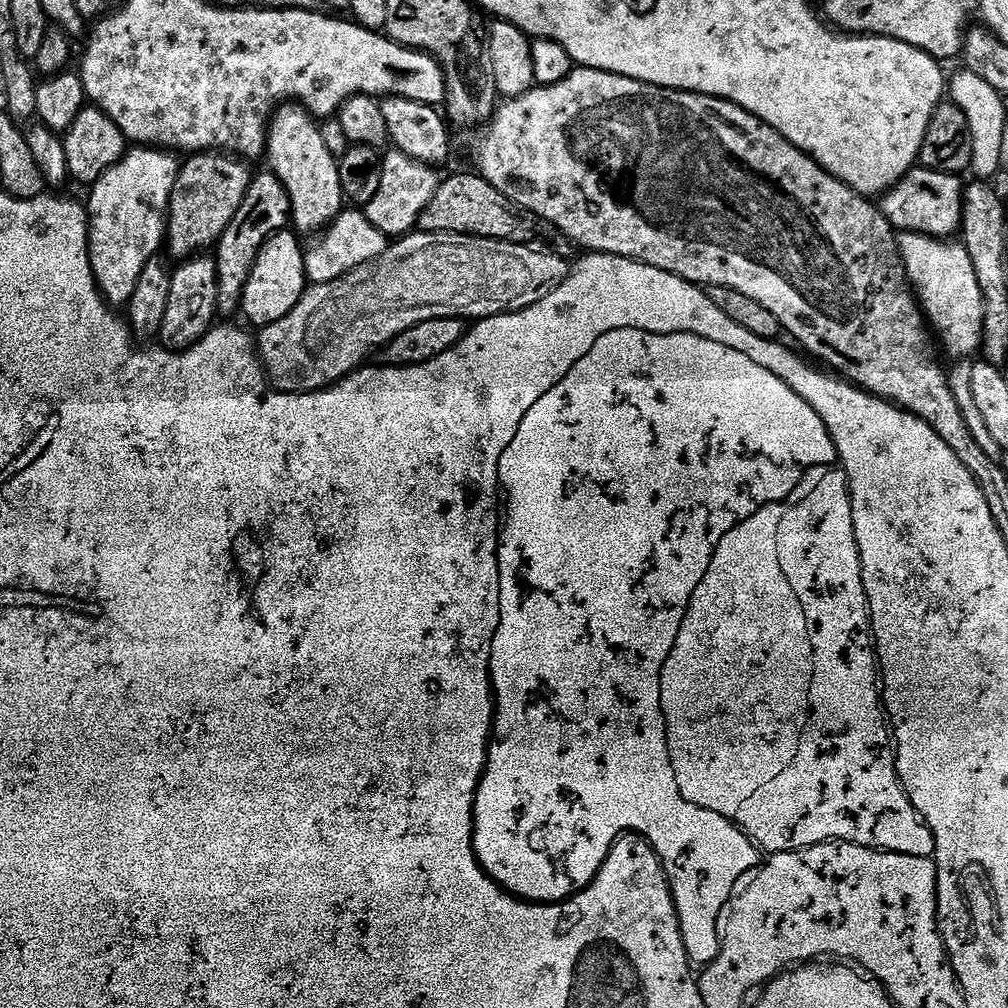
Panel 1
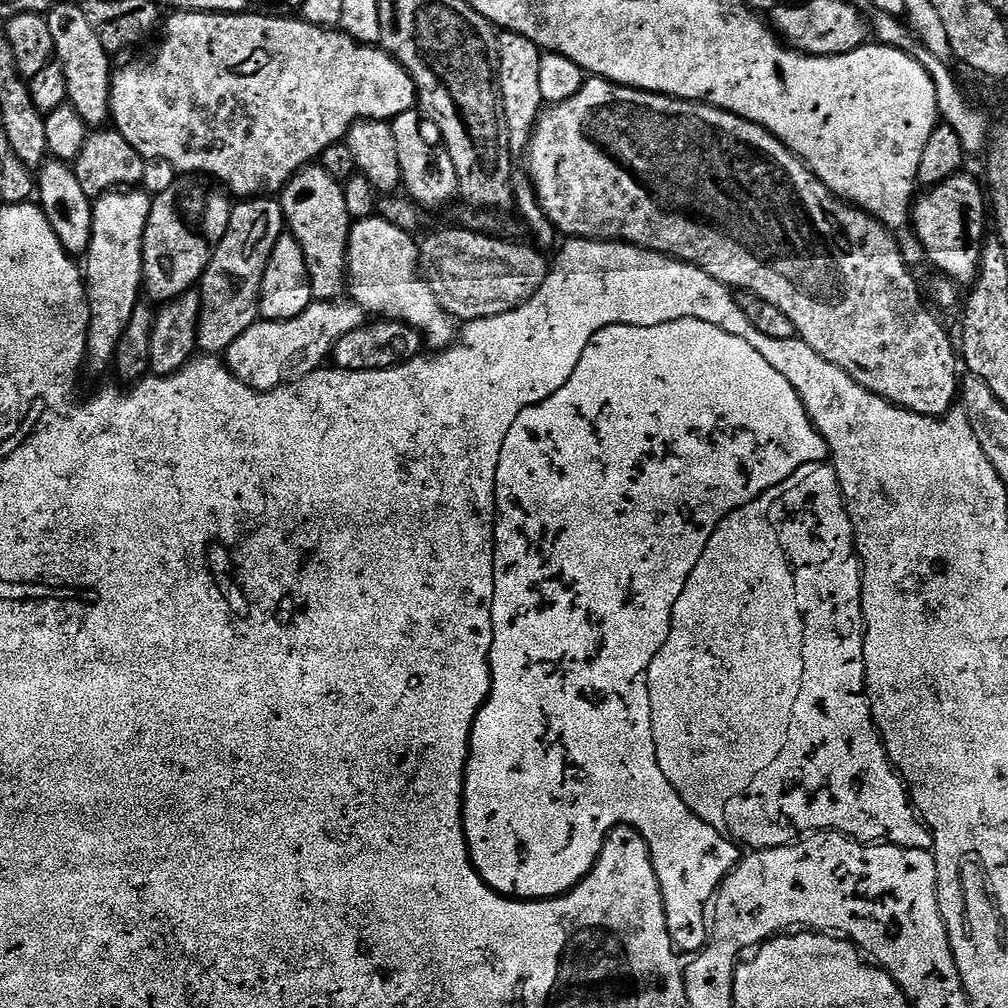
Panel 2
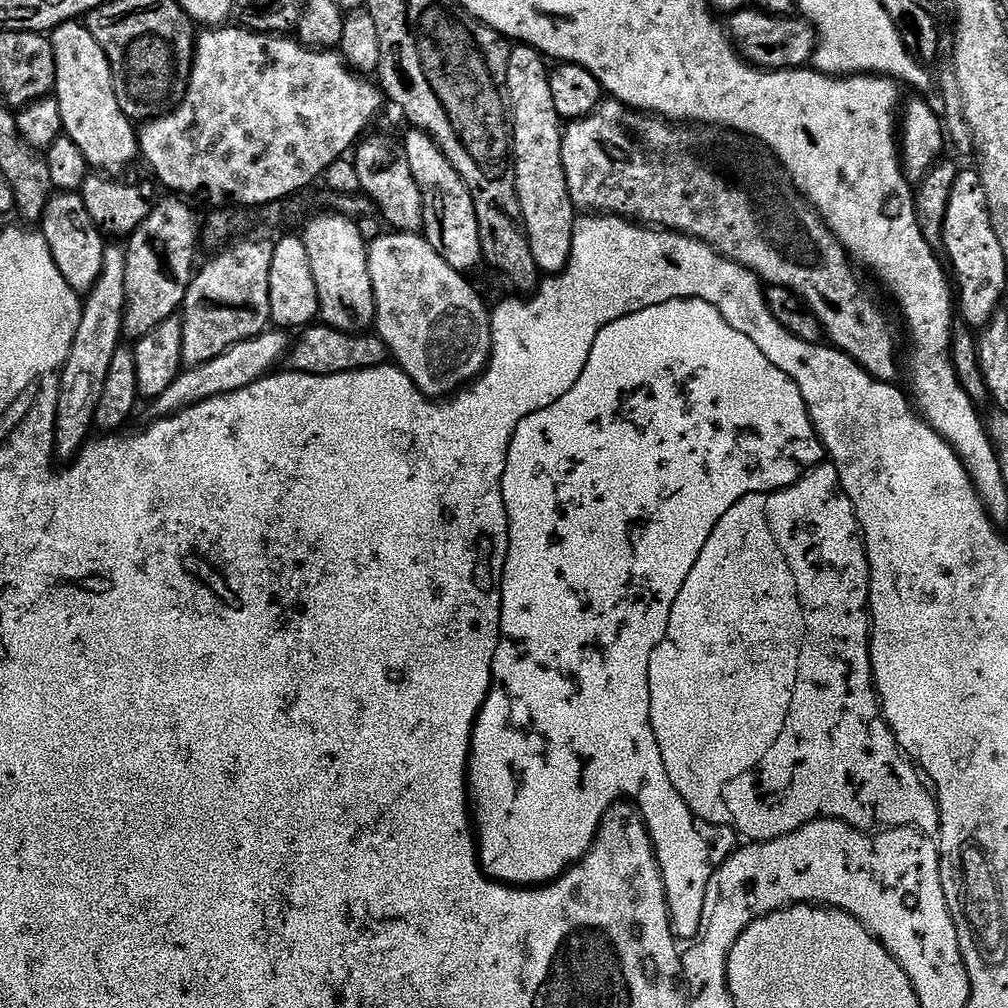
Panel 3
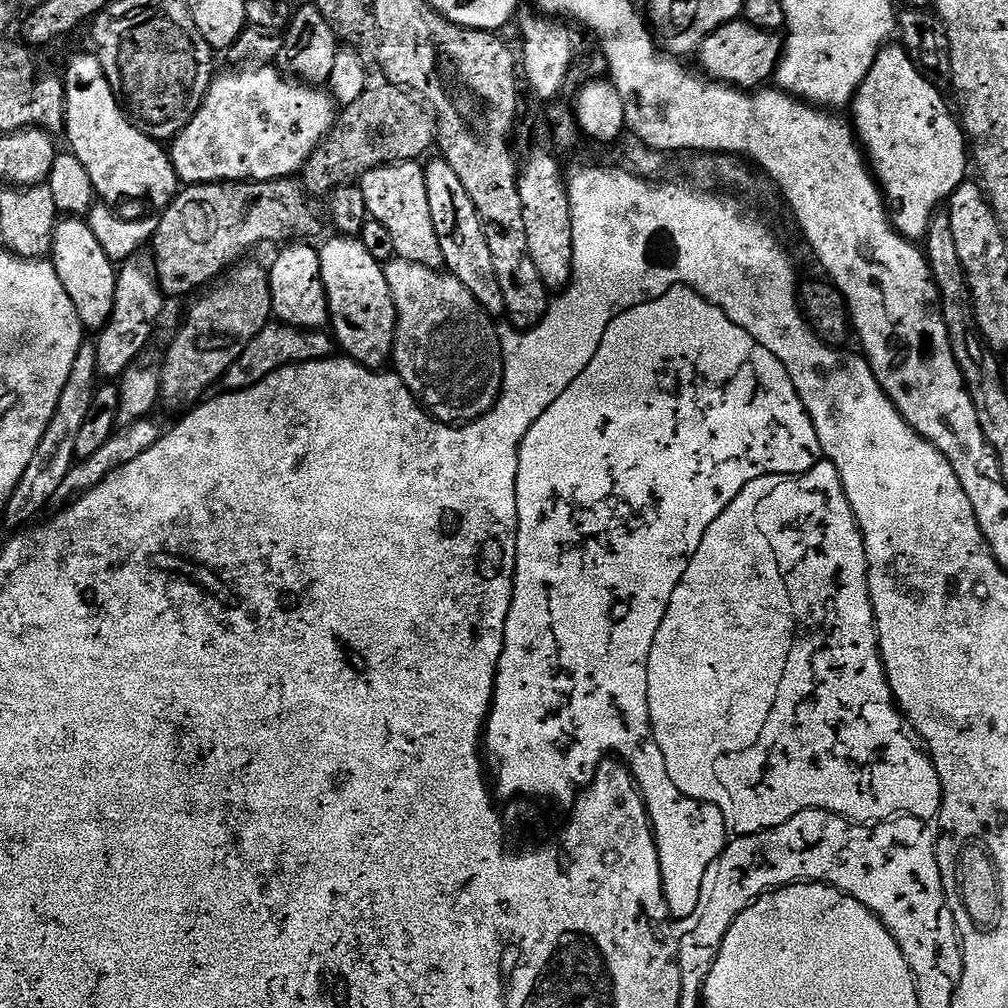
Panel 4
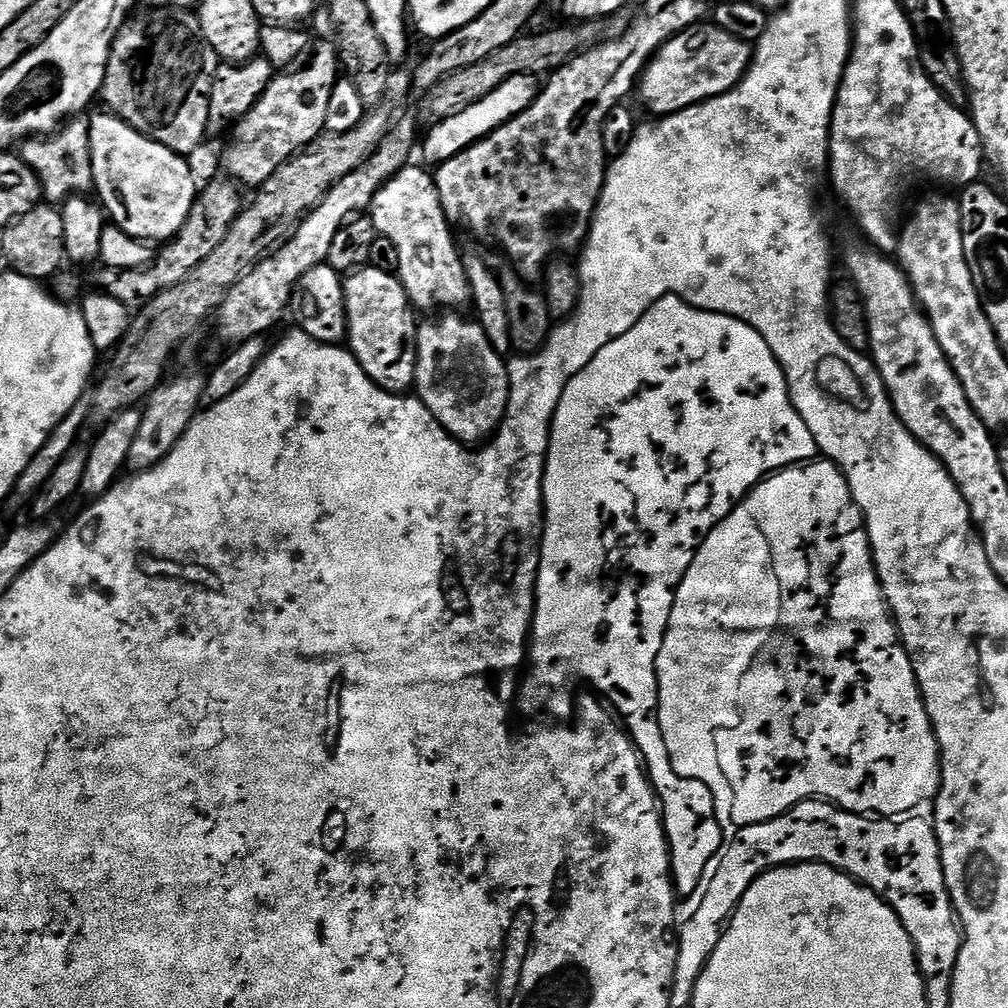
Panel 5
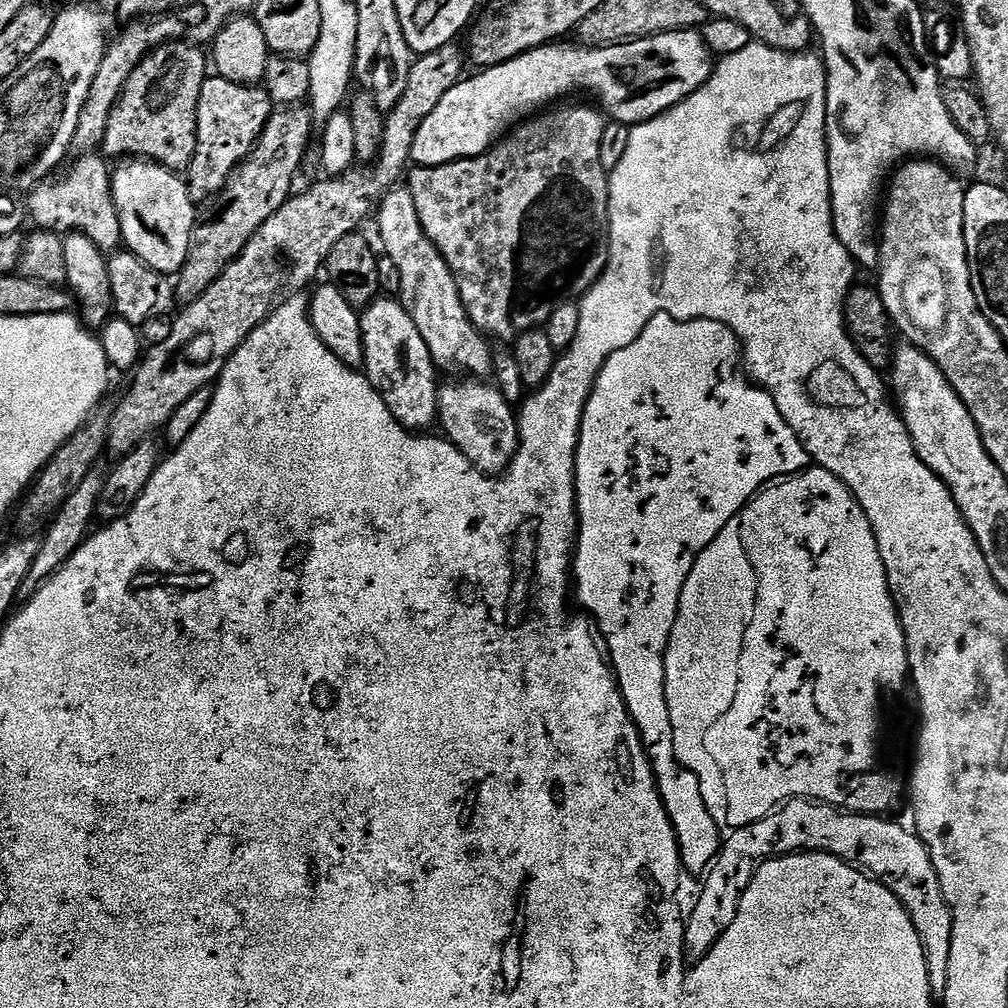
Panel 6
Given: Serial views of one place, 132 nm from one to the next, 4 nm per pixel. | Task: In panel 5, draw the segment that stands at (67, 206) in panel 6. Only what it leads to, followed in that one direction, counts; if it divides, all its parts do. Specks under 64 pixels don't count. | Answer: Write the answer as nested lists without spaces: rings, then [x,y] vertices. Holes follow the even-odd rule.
[[[83,115],[73,116],[55,132],[43,137],[25,140],[19,145],[21,160],[34,170],[44,191],[43,199],[49,205],[60,206],[69,196],[88,194],[94,188],[94,170],[90,154],[90,123]]]

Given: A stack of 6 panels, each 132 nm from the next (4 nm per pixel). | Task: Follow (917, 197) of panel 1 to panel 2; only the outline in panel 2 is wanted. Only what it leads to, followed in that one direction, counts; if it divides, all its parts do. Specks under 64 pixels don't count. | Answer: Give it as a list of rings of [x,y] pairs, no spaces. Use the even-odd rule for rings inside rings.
[[[957,174],[951,176],[946,182],[929,187],[925,192],[928,193],[924,197],[921,195],[915,201],[910,224],[913,229],[916,227],[914,235],[924,248],[927,263],[932,263],[934,267],[942,271],[940,273],[957,285],[971,285],[975,281],[976,273],[980,270],[980,255],[984,252],[986,243],[986,235],[984,236],[985,189],[979,179],[965,174]]]

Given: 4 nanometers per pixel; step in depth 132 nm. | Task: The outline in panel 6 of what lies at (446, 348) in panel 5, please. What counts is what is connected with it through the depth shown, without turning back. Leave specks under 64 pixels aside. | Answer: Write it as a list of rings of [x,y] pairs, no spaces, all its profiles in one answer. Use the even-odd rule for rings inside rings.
[[[460,378],[457,384],[439,385],[438,424],[444,427],[443,435],[461,454],[474,465],[479,472],[485,474],[503,474],[510,465],[520,445],[520,426],[517,413],[506,402],[495,383],[485,382],[480,378]]]

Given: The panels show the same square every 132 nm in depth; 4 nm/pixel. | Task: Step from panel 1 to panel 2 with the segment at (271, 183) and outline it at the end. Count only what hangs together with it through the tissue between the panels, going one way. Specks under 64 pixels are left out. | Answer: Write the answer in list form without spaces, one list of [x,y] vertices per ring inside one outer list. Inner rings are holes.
[[[267,196],[244,198],[233,207],[230,214],[230,226],[226,226],[226,234],[222,234],[222,242],[214,250],[214,258],[210,258],[208,269],[200,278],[198,291],[200,294],[200,325],[196,335],[199,351],[204,354],[223,354],[234,342],[234,338],[242,338],[252,324],[257,323],[260,316],[260,291],[262,278],[266,274],[266,266],[270,262],[270,254],[274,254],[274,246],[278,238],[285,235],[286,221],[284,208],[279,199]]]

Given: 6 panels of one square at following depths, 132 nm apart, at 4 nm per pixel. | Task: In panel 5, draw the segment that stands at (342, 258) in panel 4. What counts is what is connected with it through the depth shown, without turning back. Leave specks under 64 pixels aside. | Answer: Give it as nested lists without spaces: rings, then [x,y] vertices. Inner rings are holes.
[[[371,266],[353,271],[344,280],[344,305],[348,315],[346,344],[364,373],[387,392],[407,393],[416,382],[418,319],[399,275]]]

